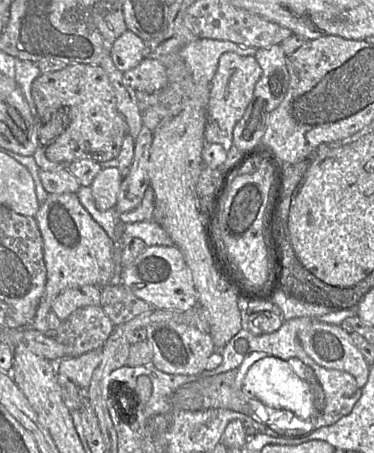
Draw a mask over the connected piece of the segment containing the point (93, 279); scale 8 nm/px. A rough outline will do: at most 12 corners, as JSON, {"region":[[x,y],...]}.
{"region":[[77,193],[48,194],[35,218],[47,279],[32,328],[68,288],[103,288],[115,245]]}

